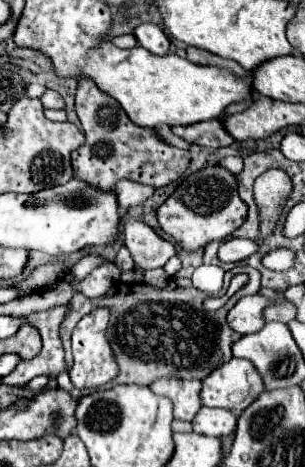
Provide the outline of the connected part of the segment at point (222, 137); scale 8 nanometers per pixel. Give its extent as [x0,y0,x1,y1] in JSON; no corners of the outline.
[173,117,235,149]

